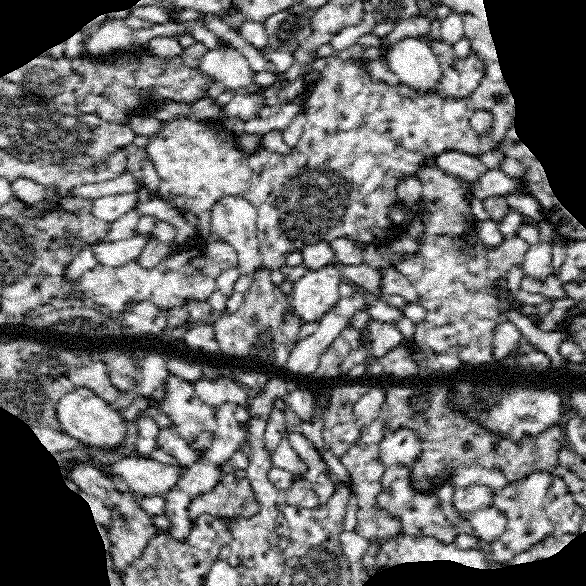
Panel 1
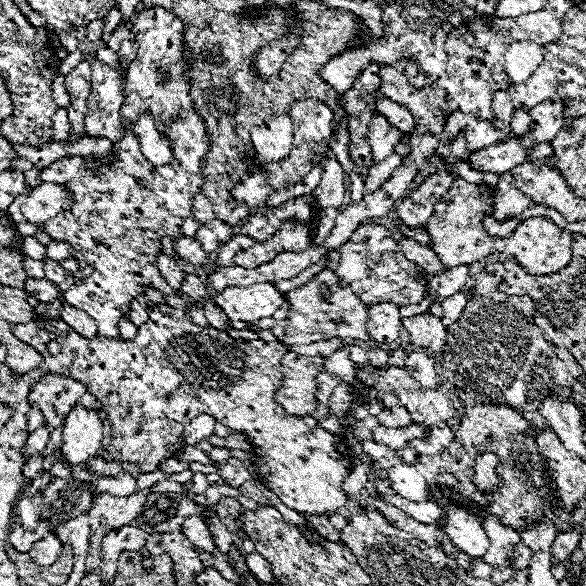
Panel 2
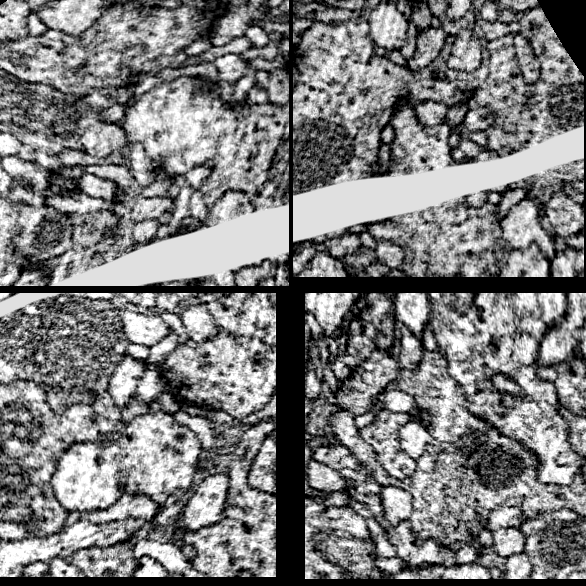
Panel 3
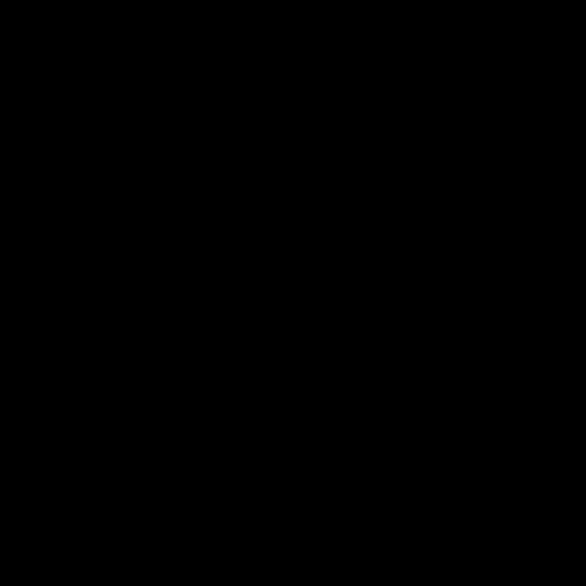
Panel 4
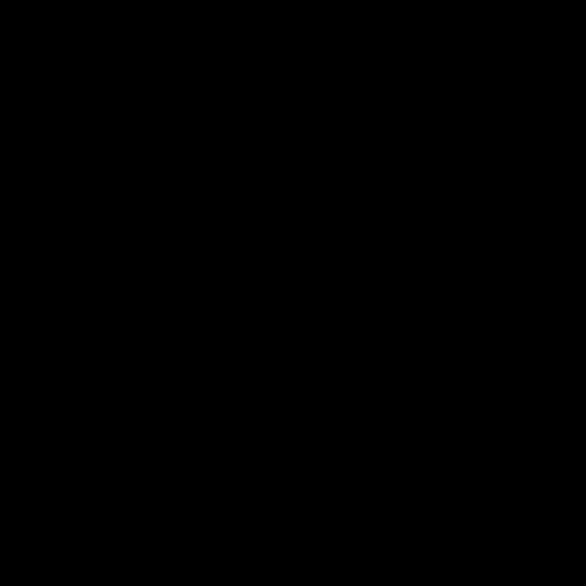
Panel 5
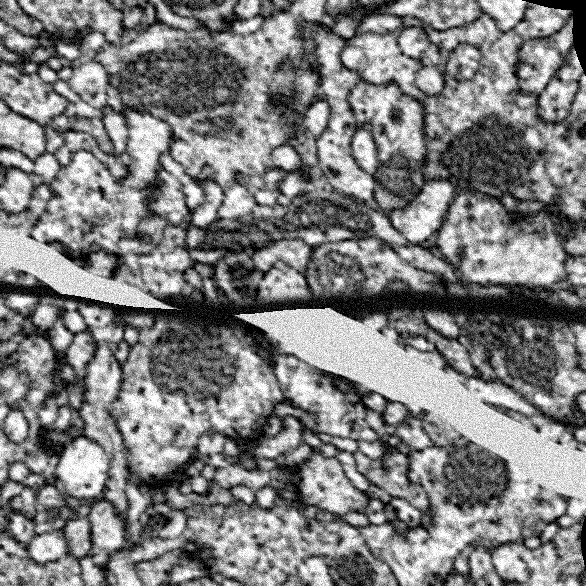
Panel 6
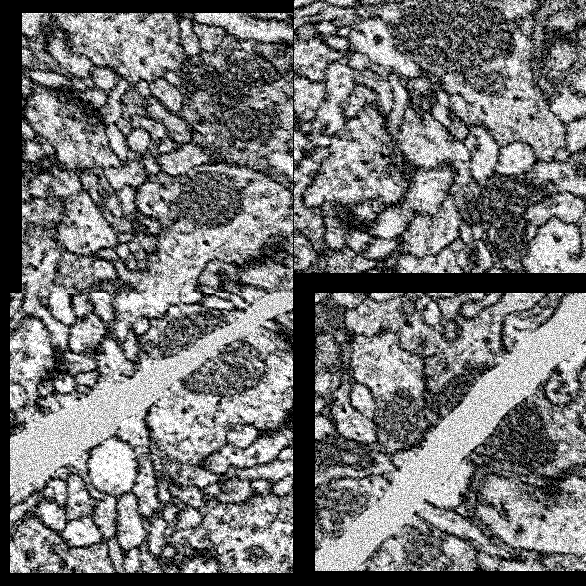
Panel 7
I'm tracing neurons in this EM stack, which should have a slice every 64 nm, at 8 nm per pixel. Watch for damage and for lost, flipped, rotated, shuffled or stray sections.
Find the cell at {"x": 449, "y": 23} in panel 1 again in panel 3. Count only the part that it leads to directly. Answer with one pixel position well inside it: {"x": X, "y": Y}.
{"x": 421, "y": 17}

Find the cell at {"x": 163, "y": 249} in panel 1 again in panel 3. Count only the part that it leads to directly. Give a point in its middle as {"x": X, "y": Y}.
{"x": 144, "y": 230}

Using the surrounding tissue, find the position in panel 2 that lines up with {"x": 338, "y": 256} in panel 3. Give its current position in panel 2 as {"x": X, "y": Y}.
{"x": 217, "y": 305}

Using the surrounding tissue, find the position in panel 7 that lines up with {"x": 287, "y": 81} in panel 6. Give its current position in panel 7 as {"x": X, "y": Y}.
{"x": 561, "y": 36}

